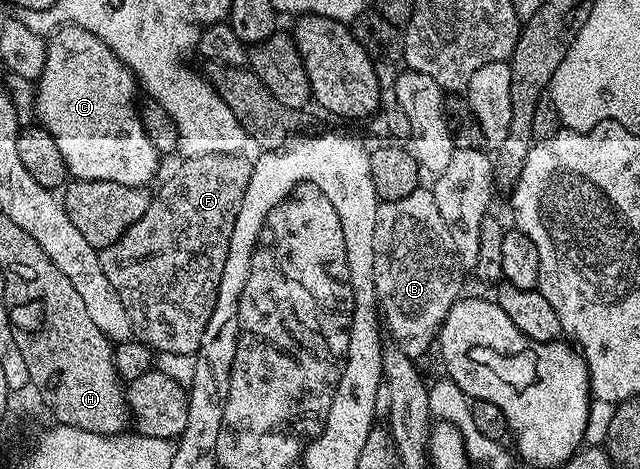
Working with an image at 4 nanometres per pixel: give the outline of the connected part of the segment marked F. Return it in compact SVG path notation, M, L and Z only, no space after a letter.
M208 154L207 156L192 156L183 159L181 162L183 164L179 166L178 173L175 176L168 177L163 182L162 189L153 193L148 210L144 210L144 214L140 219L132 226L128 226L125 234L116 242L112 242L112 246L99 251L98 261L104 270L104 274L108 274L108 282L112 282L112 290L116 290L120 302L124 302L124 310L128 310L128 318L132 322L137 339L153 348L155 353L167 352L168 354L194 356L198 351L198 347L202 345L204 330L208 330L208 322L212 318L212 310L216 310L220 278L224 274L224 262L228 258L228 250L232 242L232 230L236 226L236 218L240 214L240 206L244 202L244 194L248 190L248 182L250 181L254 165L251 157L246 157L246 154L237 156L232 154Z

